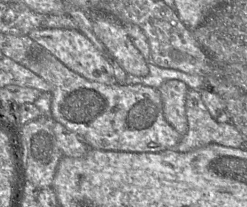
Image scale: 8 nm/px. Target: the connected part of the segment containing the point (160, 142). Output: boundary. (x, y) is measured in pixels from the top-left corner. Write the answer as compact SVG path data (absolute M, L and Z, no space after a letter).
M40 49L24 66L52 86L51 117L76 133L90 148L105 151L163 152L174 149L181 135L166 121L158 89L142 84L105 85L89 81Z

